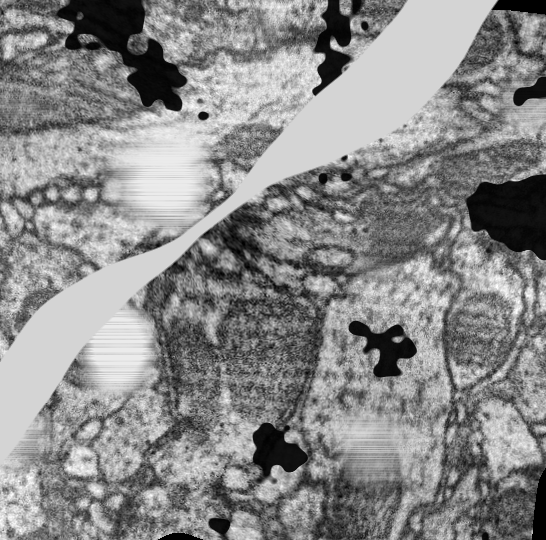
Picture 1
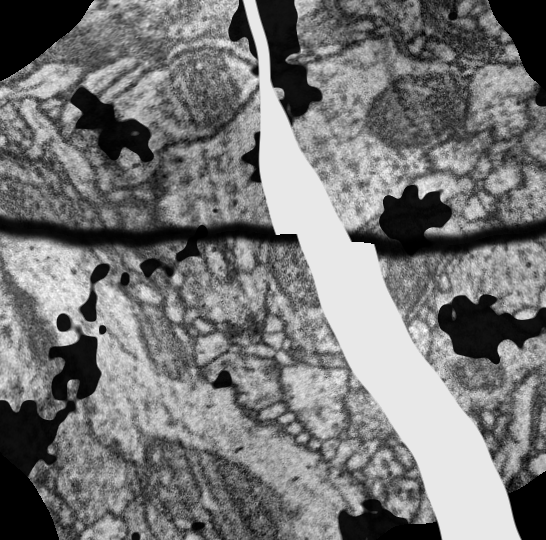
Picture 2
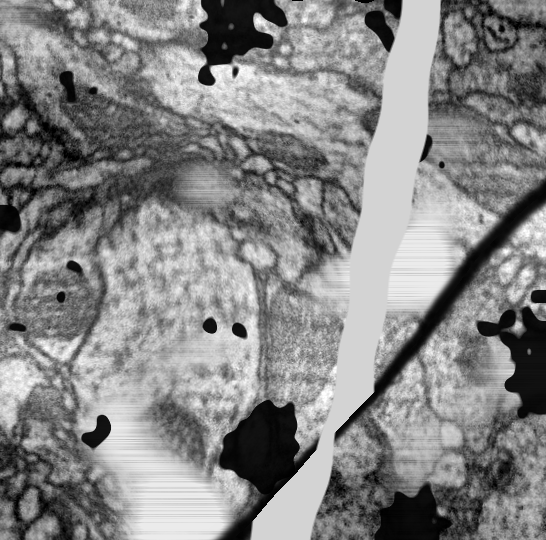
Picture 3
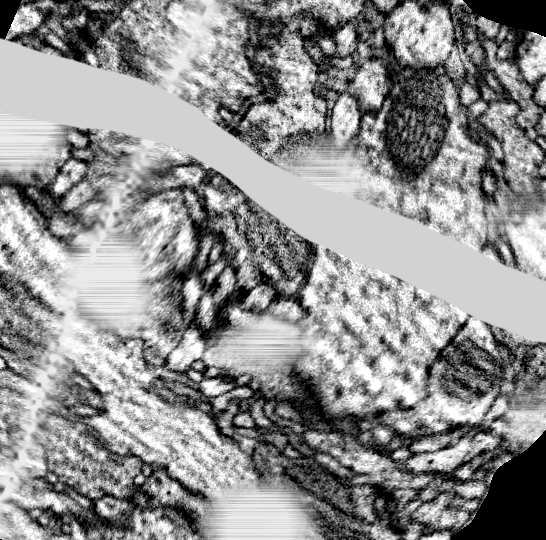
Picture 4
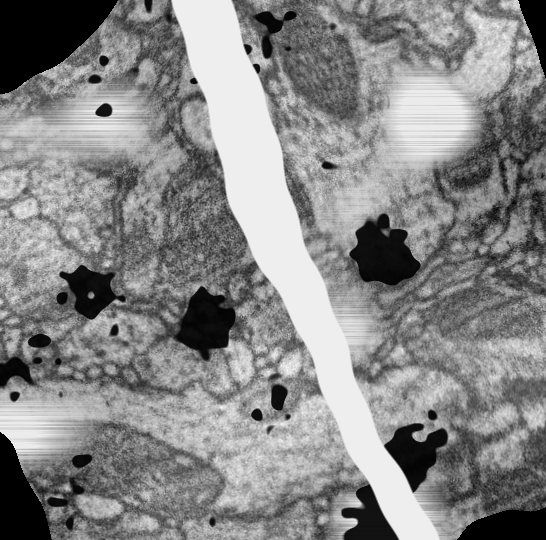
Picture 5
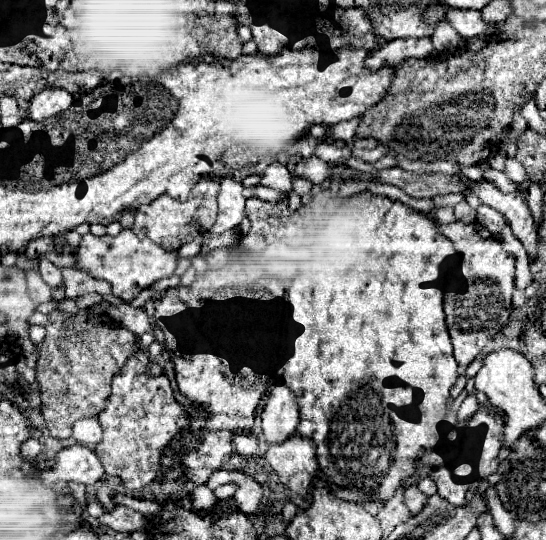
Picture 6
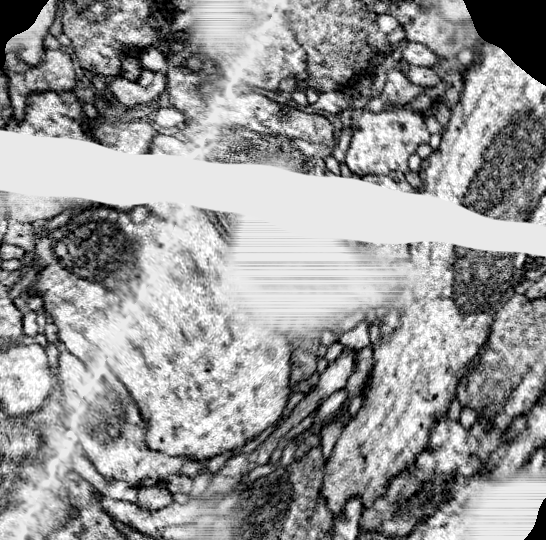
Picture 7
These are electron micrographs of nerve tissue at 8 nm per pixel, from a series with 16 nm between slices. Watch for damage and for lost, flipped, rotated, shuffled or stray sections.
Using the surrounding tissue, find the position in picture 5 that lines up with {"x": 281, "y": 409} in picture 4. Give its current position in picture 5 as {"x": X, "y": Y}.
{"x": 385, "y": 300}

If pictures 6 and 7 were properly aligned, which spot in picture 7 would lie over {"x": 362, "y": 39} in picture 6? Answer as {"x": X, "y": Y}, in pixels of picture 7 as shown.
{"x": 378, "y": 514}

